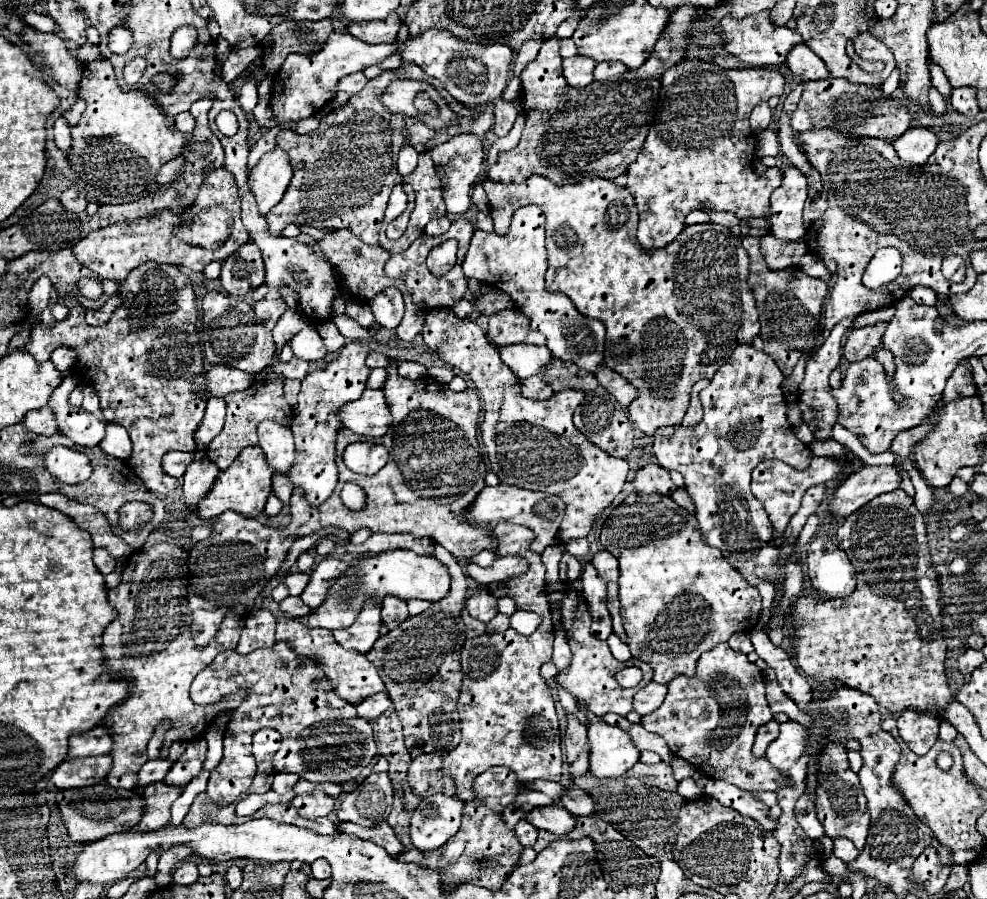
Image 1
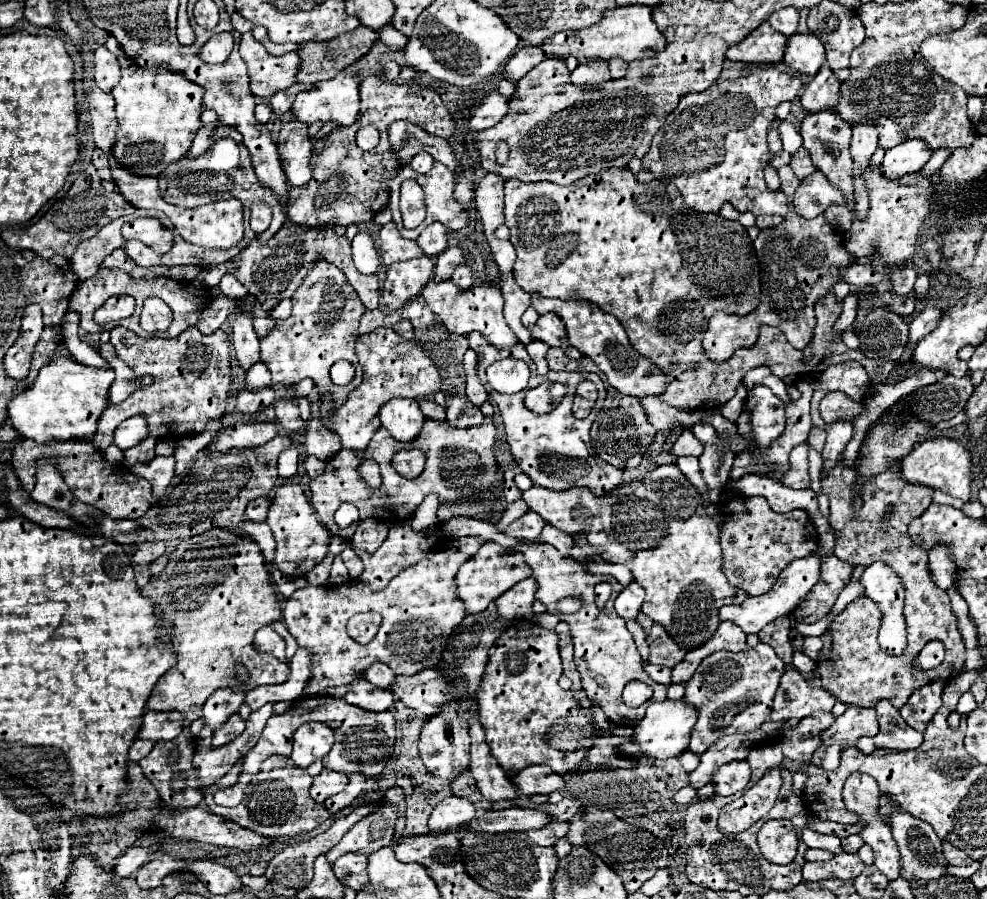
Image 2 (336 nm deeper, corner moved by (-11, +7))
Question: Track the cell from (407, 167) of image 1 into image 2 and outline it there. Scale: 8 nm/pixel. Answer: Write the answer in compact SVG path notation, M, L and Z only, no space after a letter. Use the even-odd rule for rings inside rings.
M419 152L417 156L413 156L409 166L419 174L427 174L431 170L431 166L433 166L433 156L429 156L429 152Z

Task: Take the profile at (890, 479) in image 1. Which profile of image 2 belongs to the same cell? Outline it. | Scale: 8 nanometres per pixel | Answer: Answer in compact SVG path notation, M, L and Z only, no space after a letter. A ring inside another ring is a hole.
M933 438L933 440L925 440L919 442L913 452L909 452L909 456L901 458L899 462L901 470L899 476L909 482L909 484L921 484L933 490L941 490L949 496L955 496L963 502L967 502L971 498L971 458L969 452L951 438Z

